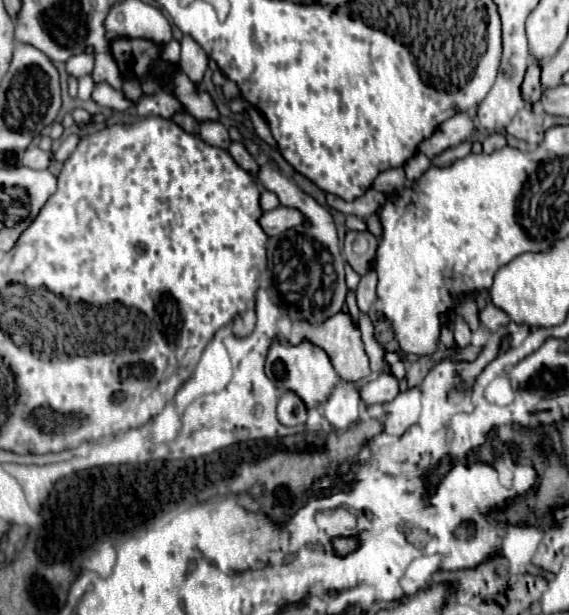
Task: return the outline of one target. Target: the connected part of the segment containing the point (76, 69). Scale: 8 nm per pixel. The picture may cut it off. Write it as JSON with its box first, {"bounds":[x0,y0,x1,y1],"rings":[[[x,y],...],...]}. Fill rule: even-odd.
{"bounds":[65,52,93,78],"rings":[[[83,52],[83,54],[77,54],[77,56],[69,58],[65,62],[65,70],[71,76],[75,76],[75,78],[81,78],[85,74],[91,74],[91,70],[93,70],[93,54],[85,54]]]}

